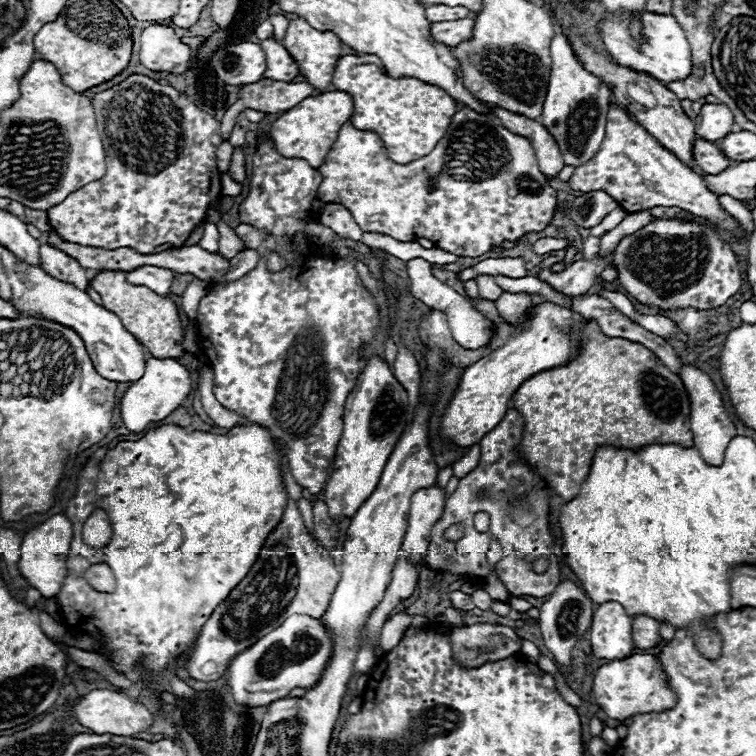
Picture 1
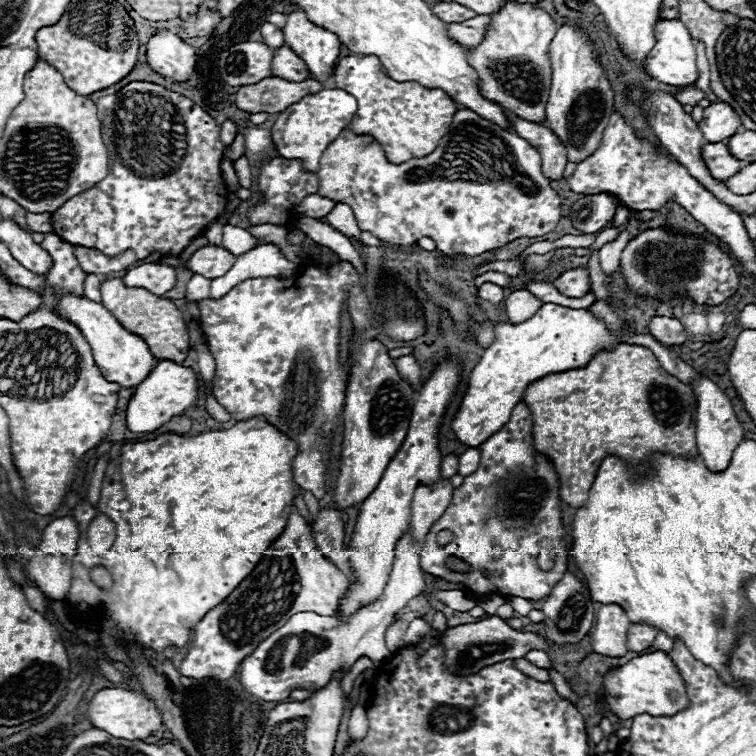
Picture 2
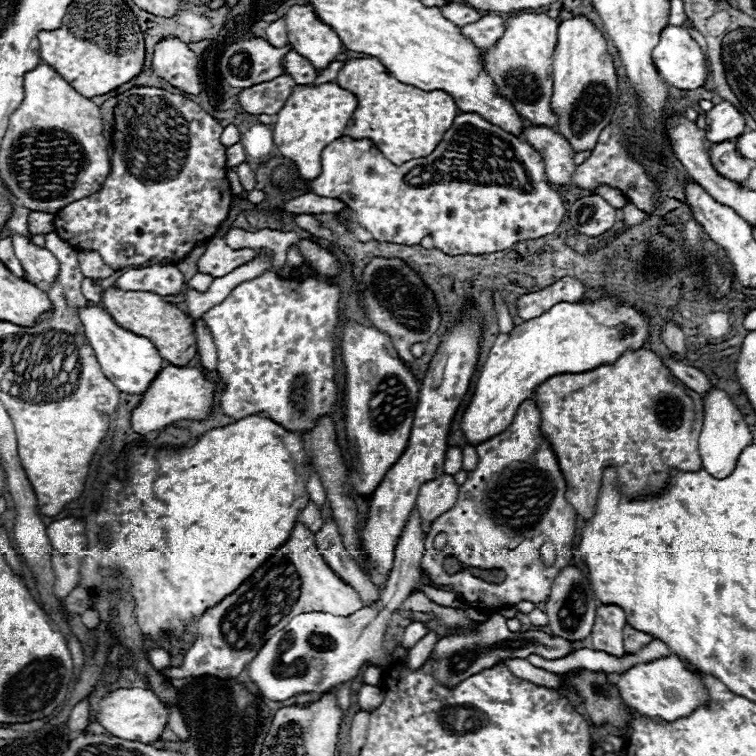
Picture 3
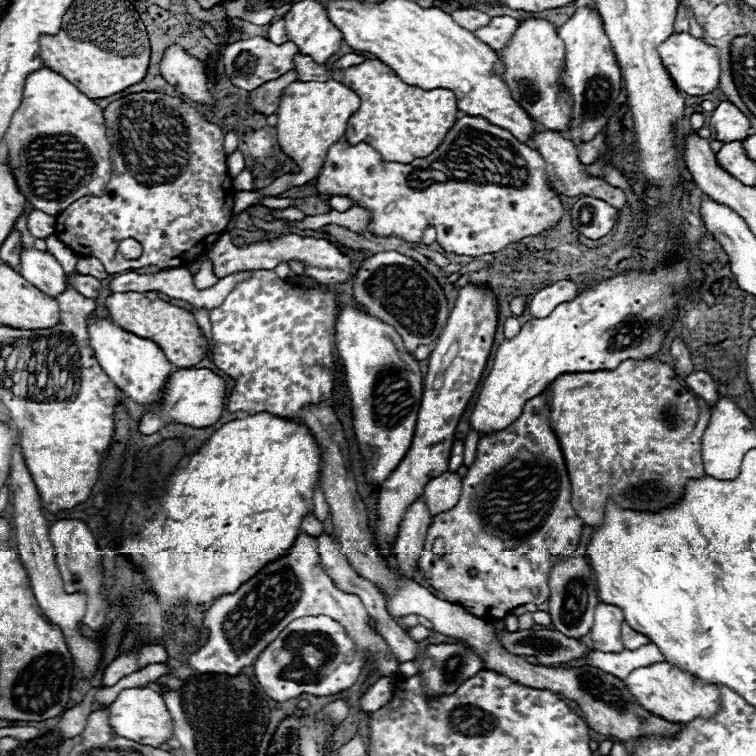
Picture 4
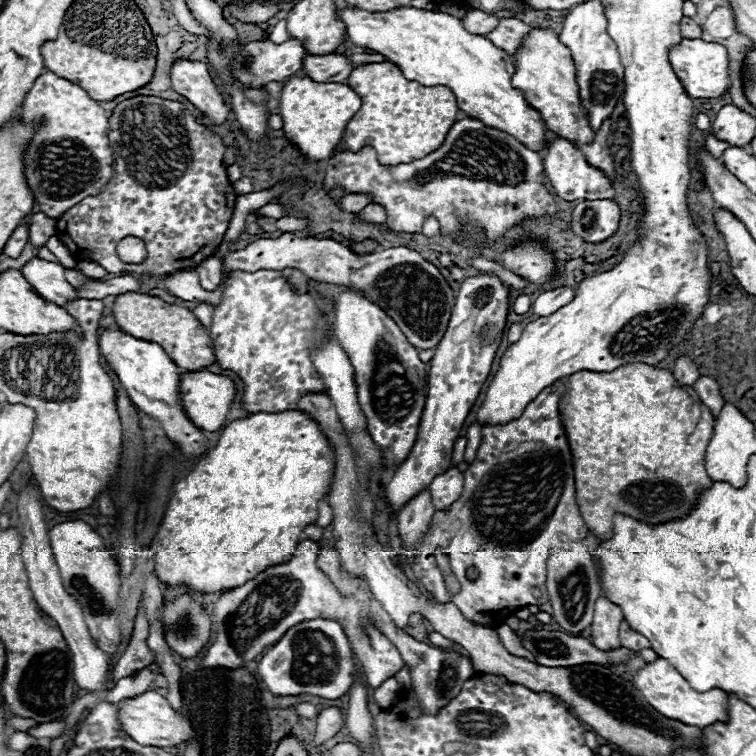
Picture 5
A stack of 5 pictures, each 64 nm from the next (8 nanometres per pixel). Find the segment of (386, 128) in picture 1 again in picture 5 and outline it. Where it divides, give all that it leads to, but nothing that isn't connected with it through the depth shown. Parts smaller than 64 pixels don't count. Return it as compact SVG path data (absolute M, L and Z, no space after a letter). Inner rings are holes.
M372 62L358 66L346 78L346 84L360 96L362 106L346 124L342 142L348 150L356 152L362 146L372 146L382 164L408 164L438 150L448 130L458 120L458 104L450 88L426 88L408 82L398 66L392 62Z

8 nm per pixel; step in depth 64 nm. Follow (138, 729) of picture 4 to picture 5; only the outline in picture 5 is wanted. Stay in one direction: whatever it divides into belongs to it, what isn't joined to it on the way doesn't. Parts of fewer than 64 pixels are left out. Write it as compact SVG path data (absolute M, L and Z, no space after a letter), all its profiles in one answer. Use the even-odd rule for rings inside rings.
M146 690L134 698L124 698L118 702L118 722L122 726L122 730L136 740L142 746L158 746L158 748L166 748L166 746L176 746L180 742L184 742L188 736L194 736L194 730L190 726L190 720L176 714L168 700L164 696L160 696L154 690Z

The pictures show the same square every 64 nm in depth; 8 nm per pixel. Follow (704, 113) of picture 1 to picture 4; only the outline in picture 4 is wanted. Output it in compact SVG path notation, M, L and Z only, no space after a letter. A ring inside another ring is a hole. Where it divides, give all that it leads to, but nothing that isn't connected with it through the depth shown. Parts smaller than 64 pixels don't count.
M722 102L718 104L718 108L712 112L710 120L708 120L708 128L710 128L710 136L712 140L744 140L744 136L748 136L752 132L750 128L750 120L730 102Z

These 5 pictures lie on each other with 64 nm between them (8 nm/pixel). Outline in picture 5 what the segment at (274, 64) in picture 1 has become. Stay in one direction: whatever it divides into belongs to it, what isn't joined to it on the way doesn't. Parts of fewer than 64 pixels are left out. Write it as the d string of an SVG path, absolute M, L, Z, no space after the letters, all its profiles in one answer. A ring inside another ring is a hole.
M342 54L328 56L304 56L302 72L316 82L344 82L354 66L348 64L348 58Z

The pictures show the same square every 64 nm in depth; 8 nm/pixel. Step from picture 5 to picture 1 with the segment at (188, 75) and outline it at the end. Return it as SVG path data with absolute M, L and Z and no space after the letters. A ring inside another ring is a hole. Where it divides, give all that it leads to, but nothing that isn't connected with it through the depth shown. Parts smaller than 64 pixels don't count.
M152 24L140 34L140 62L156 72L182 74L190 62L190 48L164 24Z

